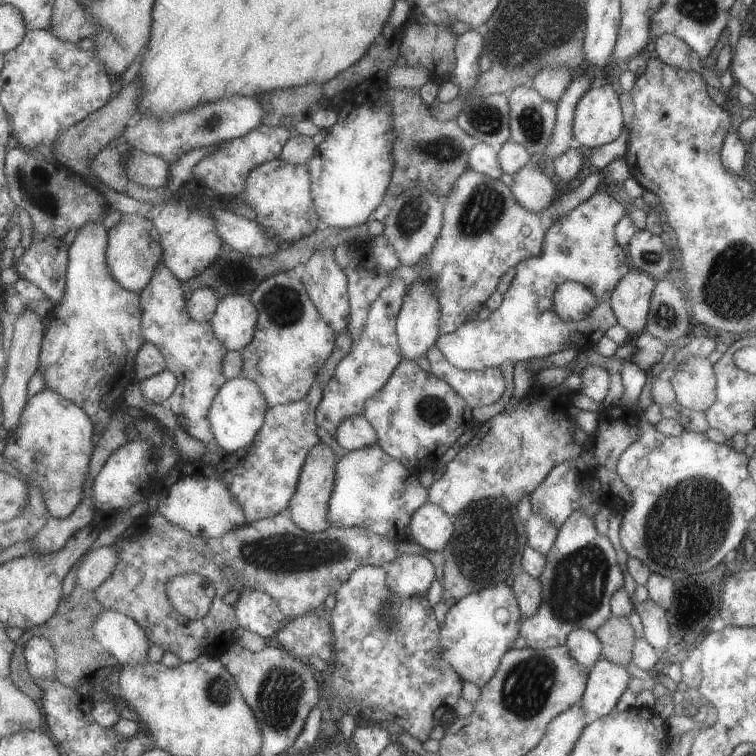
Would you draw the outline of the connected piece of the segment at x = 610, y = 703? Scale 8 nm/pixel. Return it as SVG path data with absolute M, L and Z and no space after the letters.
M599 658L588 670L586 690L582 694L578 706L586 711L587 722L591 722L600 716L606 715L617 704L619 696L627 688L629 679L632 676L627 673L627 666L619 666L609 662L607 659Z

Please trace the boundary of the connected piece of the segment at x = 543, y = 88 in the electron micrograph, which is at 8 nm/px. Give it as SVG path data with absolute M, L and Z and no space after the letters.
M565 65L555 68L541 69L534 78L531 86L543 95L557 104L563 92L570 84L573 73Z

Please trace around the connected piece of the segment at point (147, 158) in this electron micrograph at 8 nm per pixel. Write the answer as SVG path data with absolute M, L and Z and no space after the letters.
M134 149L126 160L127 172L133 182L148 189L166 187L169 182L169 165L162 156Z

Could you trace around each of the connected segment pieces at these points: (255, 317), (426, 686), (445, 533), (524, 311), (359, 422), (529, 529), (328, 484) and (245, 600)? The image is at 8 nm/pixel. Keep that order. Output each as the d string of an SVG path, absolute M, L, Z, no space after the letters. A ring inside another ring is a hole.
M232 294L221 298L217 314L211 322L218 337L227 345L230 351L243 351L255 338L258 329L260 312L252 301L252 295Z
M371 565L360 566L353 573L353 576L338 590L335 596L337 601L332 609L330 622L331 626L334 627L335 654L329 683L331 689L327 696L333 700L336 708L339 708L343 714L350 714L355 720L366 718L373 723L379 723L382 719L390 720L391 722L395 722L404 731L409 730L413 734L413 737L421 738L421 742L429 740L431 738L431 732L441 724L441 711L448 708L454 709L458 705L461 692L463 692L464 682L457 671L452 673L448 669L448 665L444 665L444 663L439 664L438 644L442 640L442 627L437 624L437 616L435 616L433 606L429 604L429 598L427 598L426 594L411 598L400 597L392 593L391 587L388 585L388 571L384 570L383 567L374 567Z
M427 502L412 518L411 535L426 550L444 551L455 534L454 519L442 506Z
M597 189L586 201L583 201L581 204L575 206L574 209L571 209L567 216L563 216L560 220L557 220L555 224L551 225L549 229L546 230L545 238L540 253L535 256L530 256L524 258L517 266L517 273L508 288L507 292L504 294L504 301L502 302L501 308L499 310L491 312L490 318L486 321L479 320L478 318L467 322L467 324L462 324L457 332L441 334L437 344L439 348L446 354L446 357L450 359L456 367L466 371L484 371L489 367L499 367L503 362L512 363L527 361L532 358L543 358L549 354L559 352L561 350L567 350L567 348L575 348L577 352L581 351L581 348L585 346L594 347L596 342L604 335L604 332L613 325L617 325L617 321L613 311L610 307L610 294L613 290L613 287L616 285L616 282L631 268L629 264L629 256L625 252L625 248L621 248L615 240L614 237L614 228L619 219L622 219L625 216L623 212L624 206L619 202L616 202L605 190ZM565 281L575 281L576 283L586 286L595 296L596 301L598 302L584 319L580 321L564 321L562 318L559 318L558 314L555 314L555 305L554 305L554 290L558 289L559 285L562 285Z
M355 415L341 422L335 439L343 449L354 451L377 444L378 434L365 415Z
M523 497L522 503L518 506L520 517L526 527L528 546L546 555L553 548L553 540L558 531L549 519L532 512L528 498Z
M322 441L311 449L310 456L307 457L298 493L294 496L288 512L296 522L296 525L299 525L307 532L316 533L317 531L321 532L333 527L329 518L330 500L335 490L336 466L338 465L339 458L335 454L335 450L329 444L325 444Z
M237 588L239 597L234 607L241 627L266 639L278 634L288 620L276 598L265 589Z

